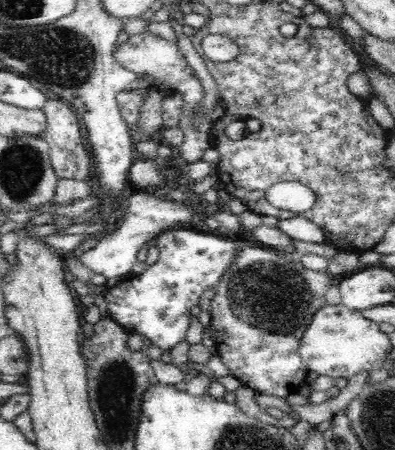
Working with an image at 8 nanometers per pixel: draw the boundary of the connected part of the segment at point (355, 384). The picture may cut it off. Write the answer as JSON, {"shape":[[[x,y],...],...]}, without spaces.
{"shape":[[[357,373],[350,376],[347,379],[347,386],[340,389],[340,393],[331,397],[328,401],[316,404],[293,405],[290,408],[297,411],[302,420],[307,420],[311,425],[317,426],[326,420],[331,420],[335,413],[346,407],[359,393],[360,383],[367,382],[370,377],[372,377],[371,373]]]}

